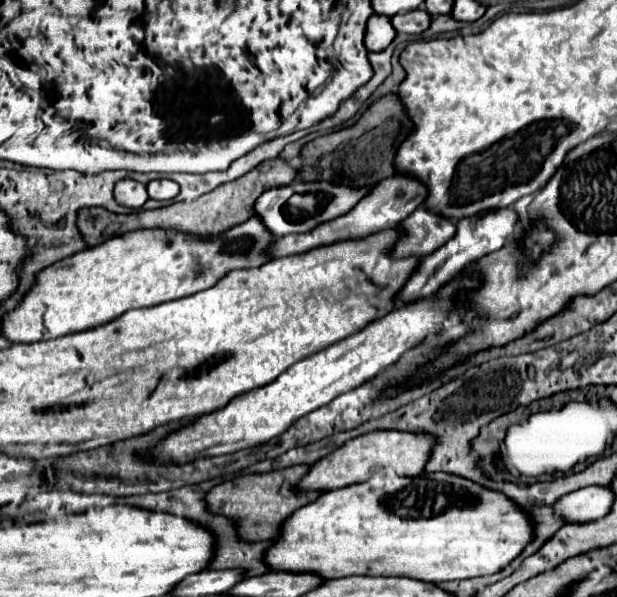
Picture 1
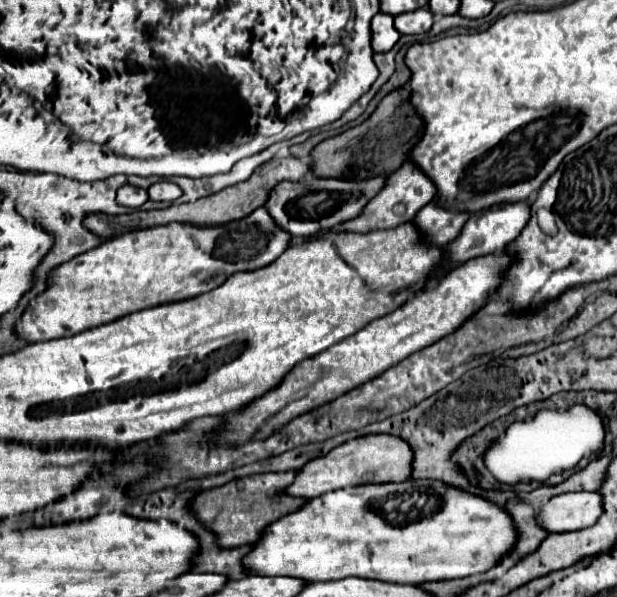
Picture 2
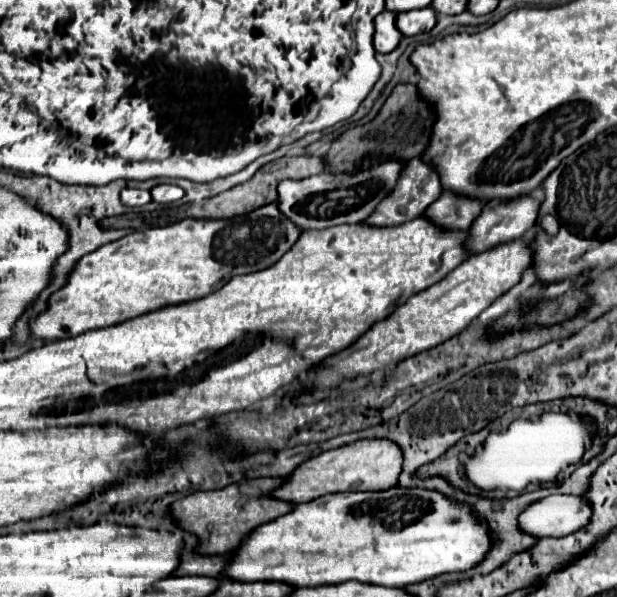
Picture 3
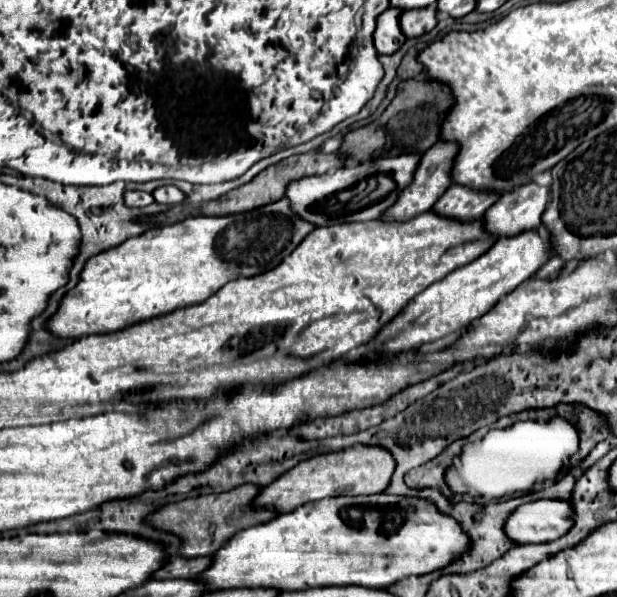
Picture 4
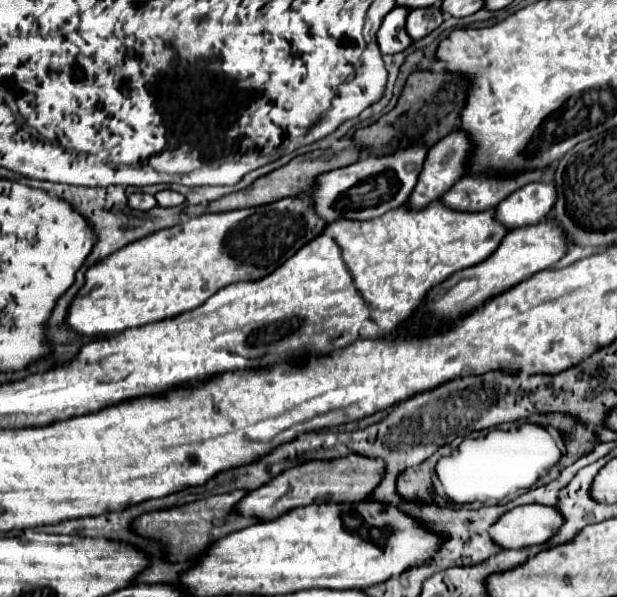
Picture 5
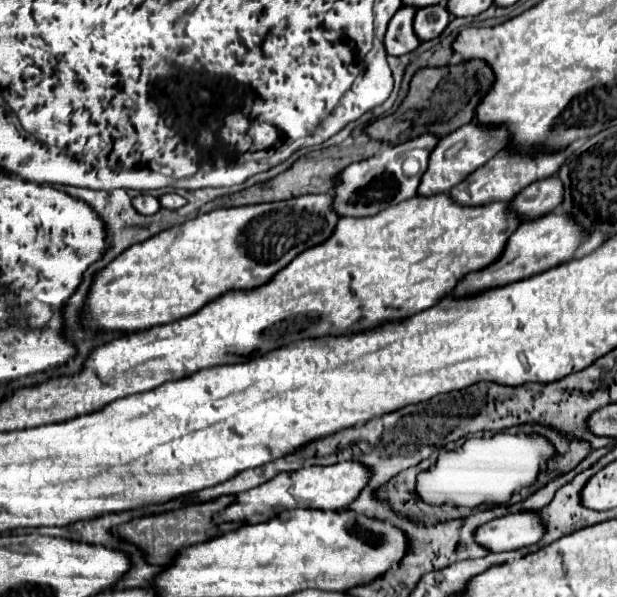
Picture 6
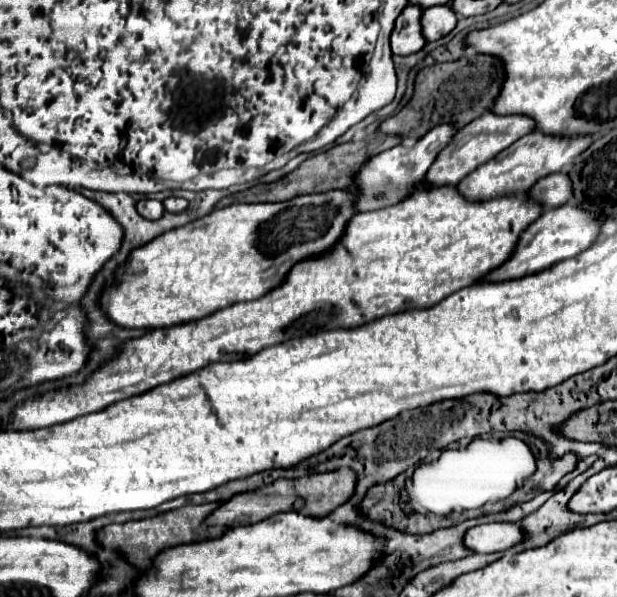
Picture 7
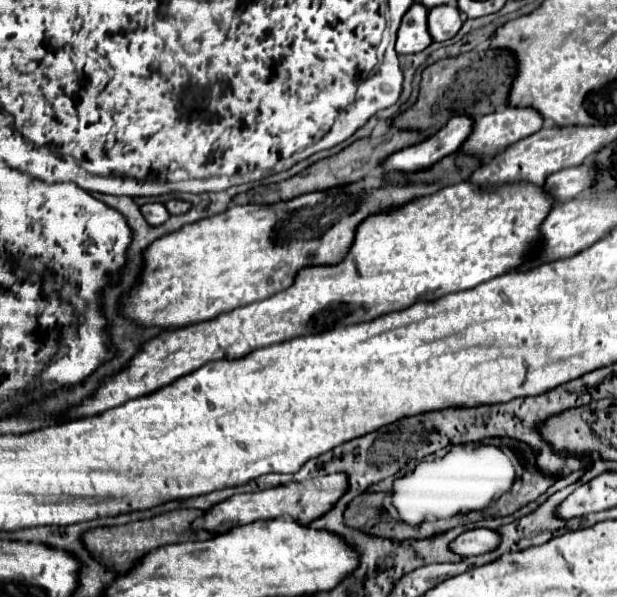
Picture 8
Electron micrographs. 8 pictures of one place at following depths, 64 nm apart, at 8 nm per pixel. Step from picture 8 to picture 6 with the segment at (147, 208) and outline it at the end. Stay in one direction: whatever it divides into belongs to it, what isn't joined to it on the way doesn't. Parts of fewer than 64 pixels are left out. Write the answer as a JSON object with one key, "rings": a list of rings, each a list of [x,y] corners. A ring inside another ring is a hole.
{"rings":[[[140,194],[140,196],[136,196],[136,198],[132,200],[132,204],[134,204],[134,208],[136,208],[140,214],[144,214],[144,216],[152,216],[152,214],[156,214],[156,210],[160,210],[158,198],[154,198],[154,196],[150,196],[150,194]]]}

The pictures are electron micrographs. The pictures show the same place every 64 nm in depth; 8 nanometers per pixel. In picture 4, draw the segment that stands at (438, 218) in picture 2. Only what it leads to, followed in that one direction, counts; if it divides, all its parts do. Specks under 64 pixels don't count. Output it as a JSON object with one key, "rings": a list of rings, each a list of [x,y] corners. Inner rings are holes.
{"rings":[[[452,184],[432,210],[458,220],[474,220],[484,216],[484,212],[498,198],[500,196],[496,196],[496,192],[472,192],[472,188],[460,188],[460,184]]]}

